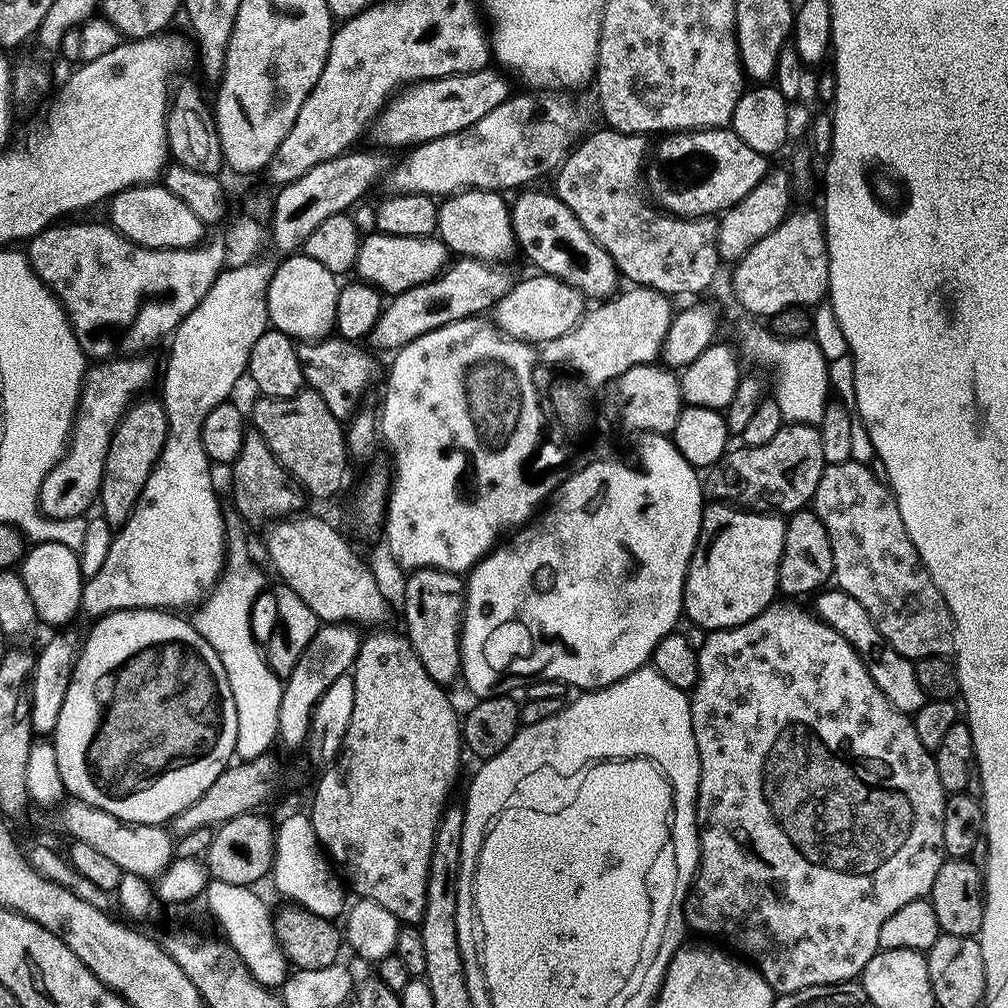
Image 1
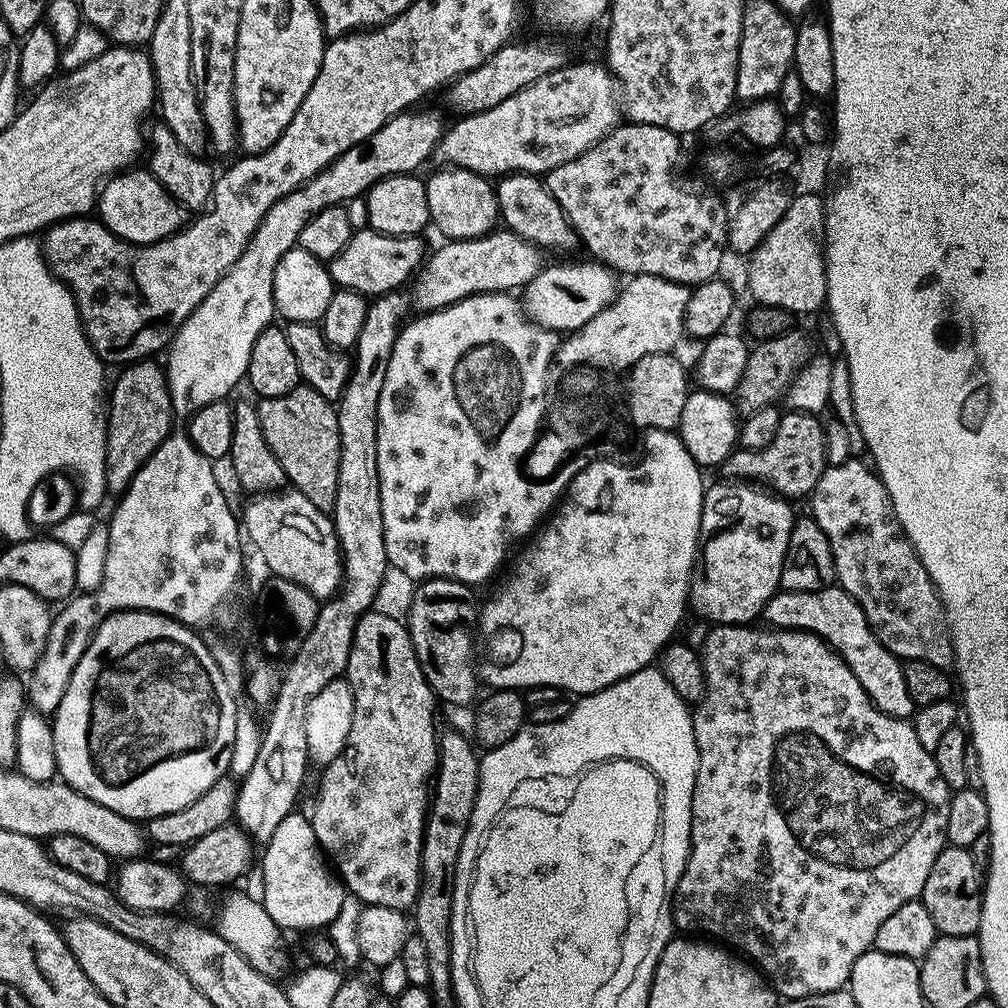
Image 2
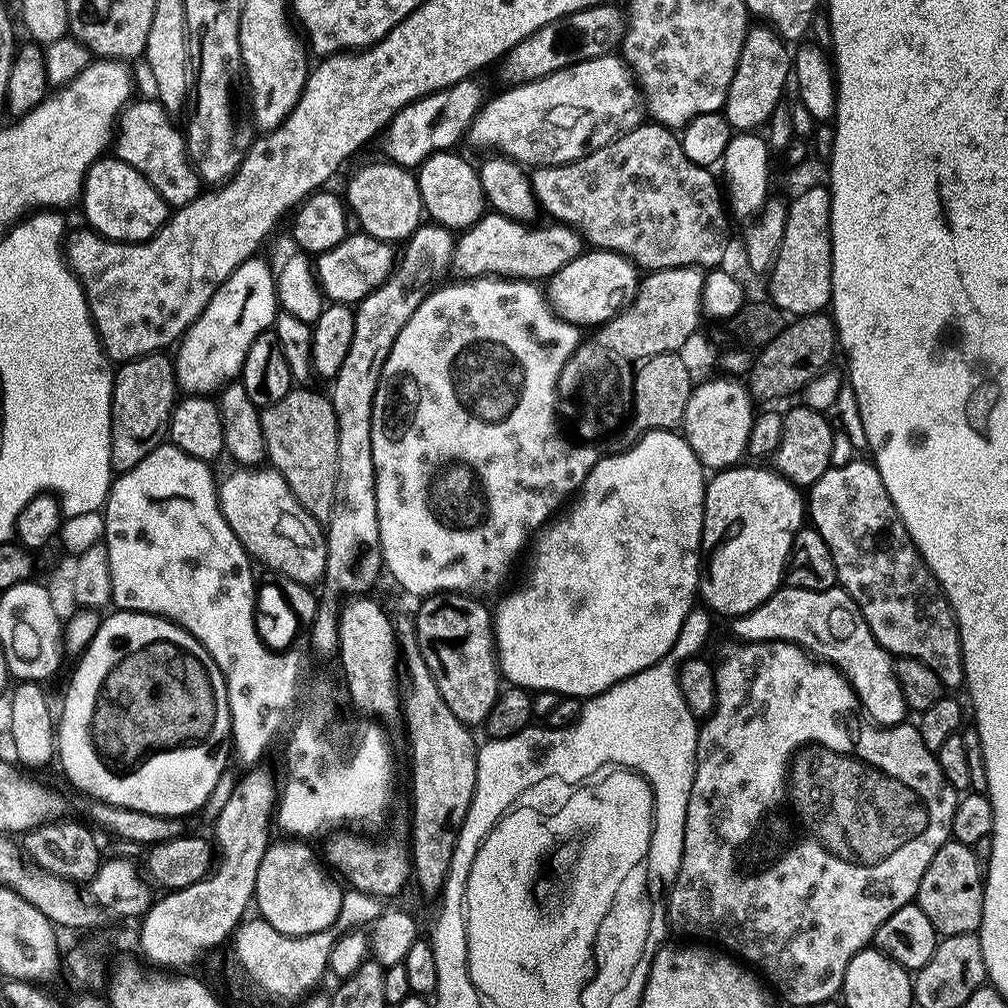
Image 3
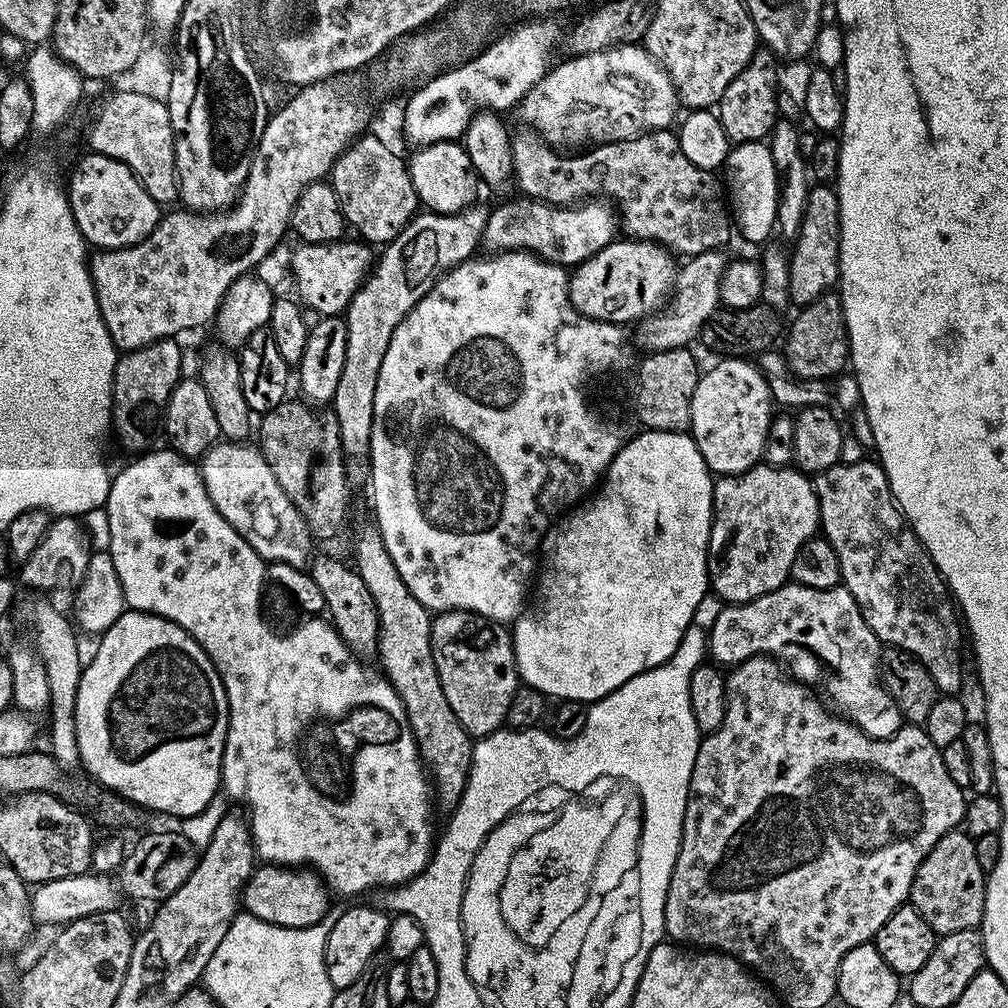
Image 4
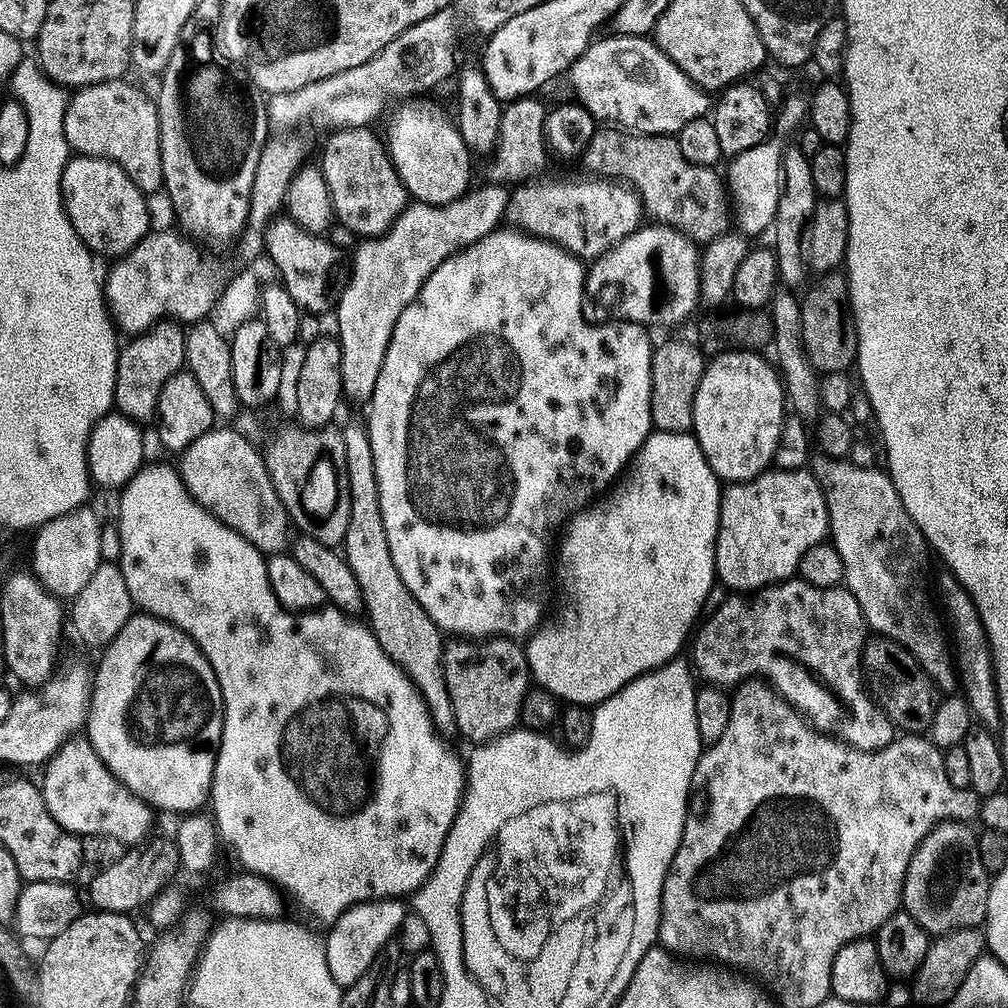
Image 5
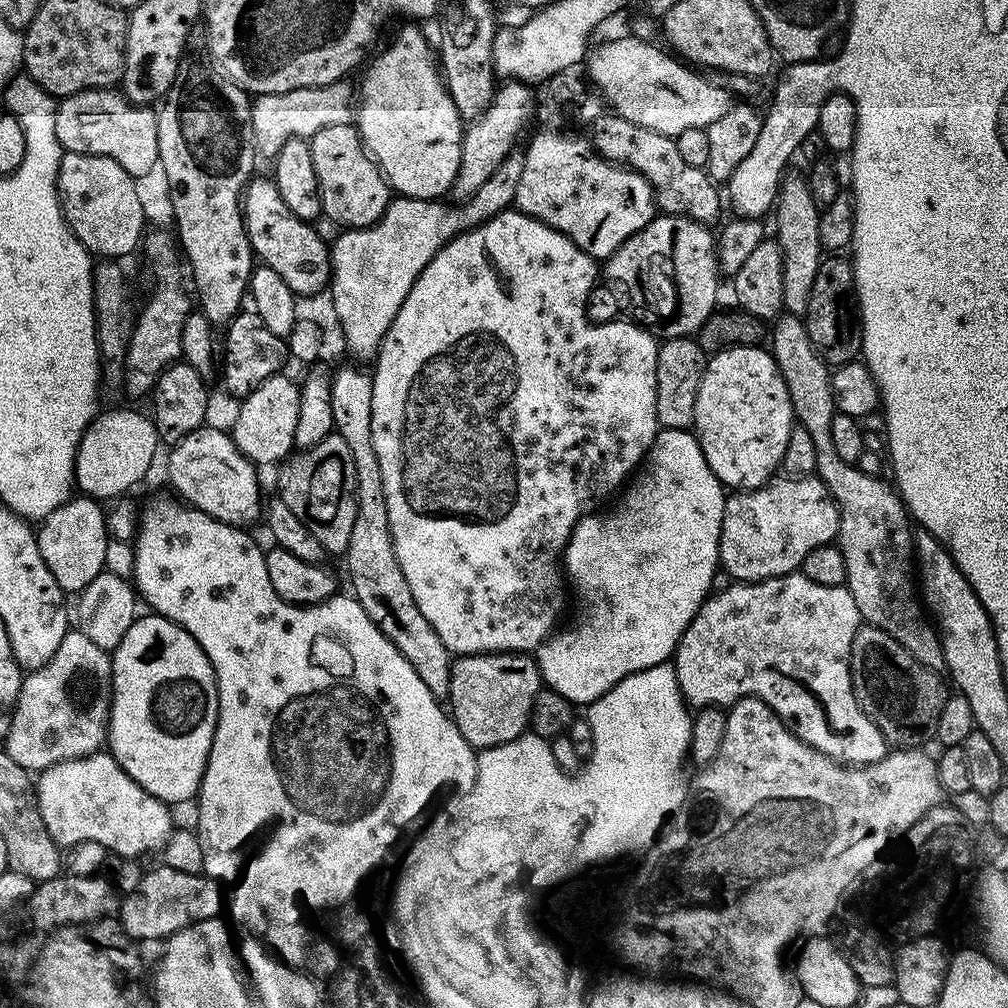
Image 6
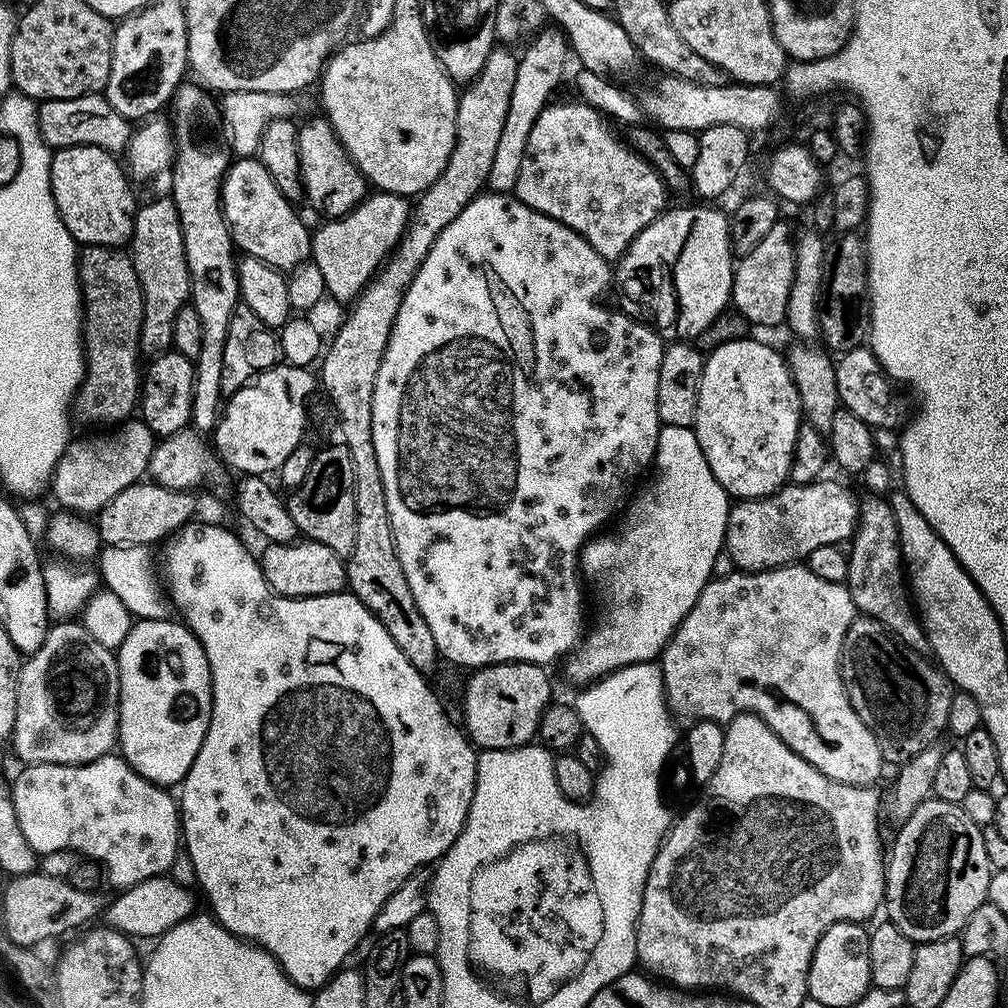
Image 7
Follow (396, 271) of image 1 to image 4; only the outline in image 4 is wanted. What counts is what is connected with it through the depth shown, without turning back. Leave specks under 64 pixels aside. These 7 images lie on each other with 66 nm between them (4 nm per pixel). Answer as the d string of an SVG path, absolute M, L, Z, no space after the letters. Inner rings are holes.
M341 238L333 244L297 243L292 252L292 276L296 279L299 303L322 316L347 313L348 304L358 294L374 267L374 252L359 238ZM372 252L373 256L372 256ZM300 295L300 296L299 296Z

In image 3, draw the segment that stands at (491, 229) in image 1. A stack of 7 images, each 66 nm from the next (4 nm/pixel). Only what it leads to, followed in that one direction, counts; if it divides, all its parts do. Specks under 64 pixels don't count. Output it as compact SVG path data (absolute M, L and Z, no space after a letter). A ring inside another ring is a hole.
M445 150L427 157L418 168L418 179L427 219L441 228L463 230L479 222L486 211L486 201L477 165L455 154L455 151Z

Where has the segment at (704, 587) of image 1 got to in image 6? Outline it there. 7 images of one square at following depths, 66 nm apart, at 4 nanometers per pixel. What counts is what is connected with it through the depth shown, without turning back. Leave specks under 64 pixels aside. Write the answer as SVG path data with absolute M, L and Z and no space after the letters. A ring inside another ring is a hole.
M798 476L795 478L773 478L760 488L750 488L747 490L736 490L725 499L724 513L722 514L722 526L720 527L720 562L719 567L724 568L732 575L731 579L745 584L757 584L760 580L769 580L775 576L789 576L791 572L797 571L801 562L810 554L814 546L833 543L837 539L840 530L840 511L836 509L831 494L826 490L819 476Z

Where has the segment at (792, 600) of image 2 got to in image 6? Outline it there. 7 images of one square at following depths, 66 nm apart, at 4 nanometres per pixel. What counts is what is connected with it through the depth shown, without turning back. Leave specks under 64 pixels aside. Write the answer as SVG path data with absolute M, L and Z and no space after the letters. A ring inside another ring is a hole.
M797 570L791 572L789 576L775 576L769 580L760 580L757 584L745 584L743 582L729 583L729 588L713 591L708 599L694 614L690 626L682 634L682 638L676 643L674 653L674 667L680 693L685 701L693 709L699 710L709 706L731 706L744 696L757 696L764 700L774 710L778 719L789 725L796 736L802 742L806 742L814 750L826 754L830 759L837 760L839 764L849 766L859 766L862 764L873 764L882 759L886 754L886 741L884 735L878 730L878 726L867 716L858 706L854 698L852 689L852 679L850 678L850 650L854 646L854 634L862 626L860 611L854 602L854 598L849 594L844 586L818 586L818 582L810 582L804 573Z

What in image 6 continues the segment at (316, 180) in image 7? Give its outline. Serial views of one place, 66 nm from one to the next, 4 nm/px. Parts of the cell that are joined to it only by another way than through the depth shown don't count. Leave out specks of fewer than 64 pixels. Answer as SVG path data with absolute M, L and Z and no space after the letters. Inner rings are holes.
M351 123L327 126L309 139L309 148L311 160L314 162L315 177L318 178L318 186L320 187L323 215L329 216L334 223L341 224L339 227L344 230L369 228L372 224L377 224L388 209L388 203L394 199L394 193L392 185L383 176L379 165L364 148L363 141L359 137L359 129Z

